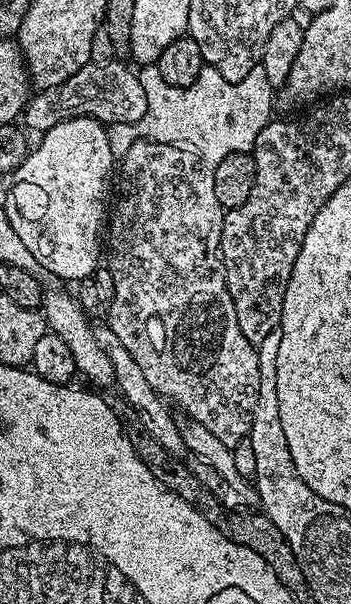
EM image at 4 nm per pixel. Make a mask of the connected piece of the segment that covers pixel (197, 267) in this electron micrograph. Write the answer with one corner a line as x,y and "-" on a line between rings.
138,141
125,151
121,159
123,182
118,182
119,202
114,202
113,212
109,217
109,233
111,229
111,254
106,254
105,269
111,272
111,289
109,293
109,324
113,335
121,339
122,346
133,355
134,362
141,366
145,379
149,379
149,387
153,387
160,397
168,402
180,405
186,416
201,424
206,430
221,439
222,443
233,447
237,443
248,440
253,411
257,407
259,394
259,351
256,346
241,335
241,327
237,327
237,311
233,307
233,299
227,290
223,256
219,250
221,231
223,230
224,209
217,203
217,191
213,191
213,175
211,169
192,150
182,145
166,145
160,141

